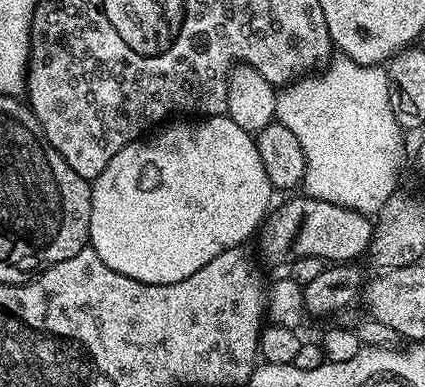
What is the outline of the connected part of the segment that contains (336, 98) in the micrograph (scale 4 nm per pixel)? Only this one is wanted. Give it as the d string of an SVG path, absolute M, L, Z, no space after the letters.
M345 57L335 58L315 77L305 78L278 91L276 119L288 125L292 133L296 133L296 141L300 141L300 149L304 149L306 172L302 178L302 187L309 198L332 201L353 211L374 213L395 194L404 128L394 119L390 89L384 82L381 66L365 67Z

